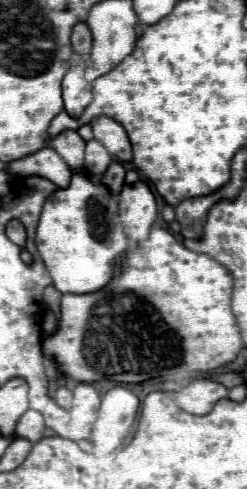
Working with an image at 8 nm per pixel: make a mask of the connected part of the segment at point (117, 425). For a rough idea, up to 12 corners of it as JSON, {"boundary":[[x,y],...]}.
{"boundary":[[112,387],[94,423],[92,443],[122,445],[140,409],[126,387]]}

